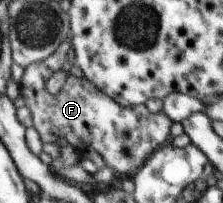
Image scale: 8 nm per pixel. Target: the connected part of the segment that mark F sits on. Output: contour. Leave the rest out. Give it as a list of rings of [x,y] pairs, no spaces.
[[[66,41],[58,53],[37,64],[28,65],[19,82],[20,97],[32,115],[33,127],[40,135],[42,143],[55,144],[61,149],[71,144],[80,149],[90,147],[104,159],[104,164],[120,175],[132,175],[136,169],[145,165],[154,153],[154,149],[162,147],[170,139],[172,121],[163,111],[153,113],[148,107],[122,107],[114,99],[108,97],[96,88],[87,78],[76,78],[69,75],[64,88],[53,92],[47,86],[48,79],[61,69],[67,61],[71,41]]]

